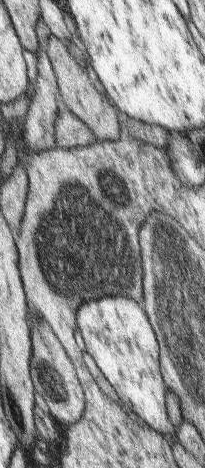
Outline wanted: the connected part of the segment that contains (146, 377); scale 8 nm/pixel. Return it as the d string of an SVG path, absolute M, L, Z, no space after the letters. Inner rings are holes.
M127 296L104 297L84 302L77 309L86 351L129 410L159 433L177 434L166 400L169 389L162 374L160 343L147 312Z

